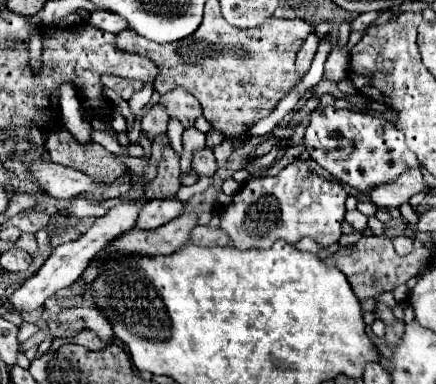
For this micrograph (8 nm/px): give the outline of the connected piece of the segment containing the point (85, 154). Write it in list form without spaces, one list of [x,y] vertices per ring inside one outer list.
[[[67,129],[50,132],[45,147],[51,162],[83,171],[99,185],[113,183],[127,171],[117,155],[109,153],[99,143],[83,145],[75,141]]]

